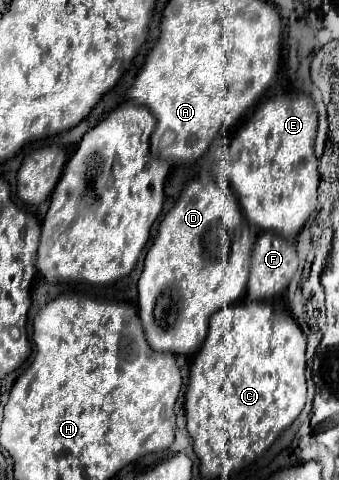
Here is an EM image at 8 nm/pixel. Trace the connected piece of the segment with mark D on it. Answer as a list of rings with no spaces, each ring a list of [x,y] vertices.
[[[193,181],[189,183],[179,201],[175,203],[175,207],[165,215],[165,219],[161,221],[159,225],[159,233],[157,233],[157,239],[153,241],[153,245],[149,247],[147,251],[147,257],[145,257],[145,267],[143,267],[143,273],[139,277],[139,317],[141,317],[141,323],[143,323],[143,329],[145,329],[145,335],[147,335],[147,343],[155,349],[155,351],[171,351],[171,353],[177,353],[177,355],[193,355],[201,349],[203,341],[205,341],[205,335],[209,331],[209,319],[223,307],[235,303],[241,299],[243,291],[245,291],[245,283],[247,283],[247,277],[249,277],[249,259],[251,259],[251,247],[253,247],[253,239],[251,239],[251,231],[245,223],[245,217],[241,215],[241,209],[239,209],[239,203],[235,199],[235,195],[229,191],[229,189],[223,189],[219,187],[215,181]]]

